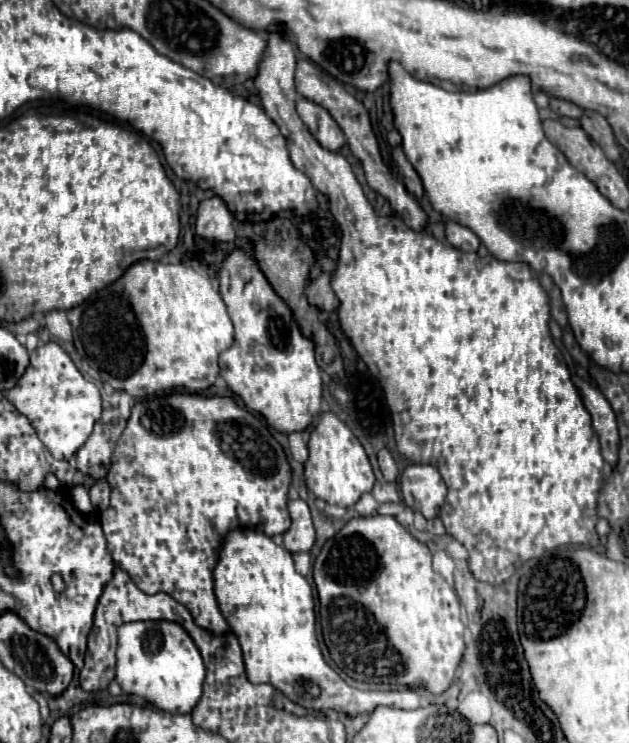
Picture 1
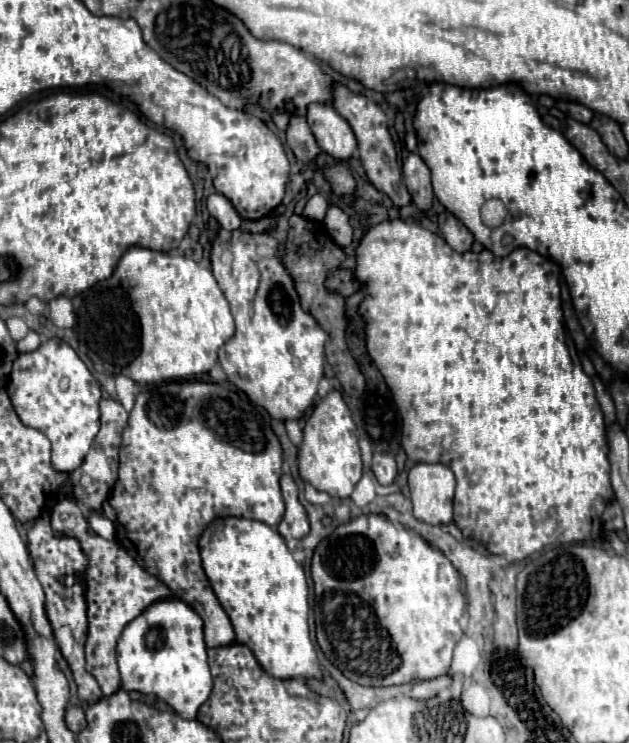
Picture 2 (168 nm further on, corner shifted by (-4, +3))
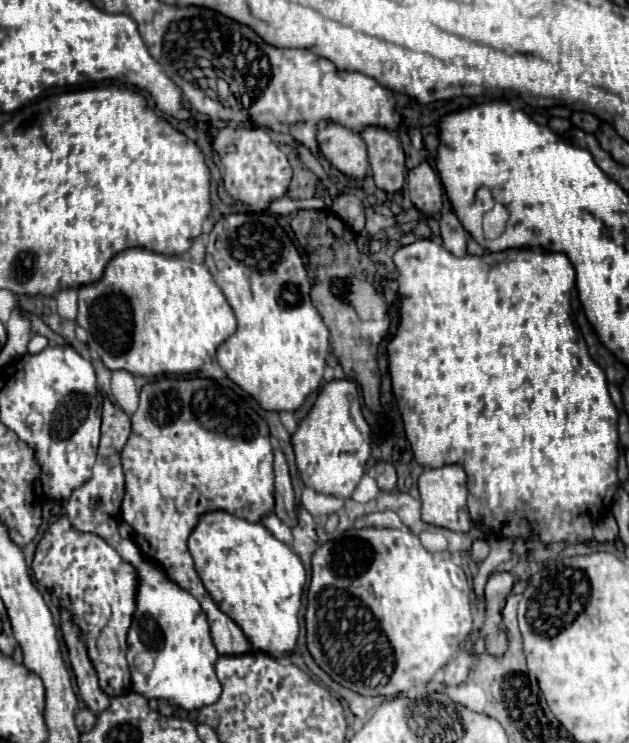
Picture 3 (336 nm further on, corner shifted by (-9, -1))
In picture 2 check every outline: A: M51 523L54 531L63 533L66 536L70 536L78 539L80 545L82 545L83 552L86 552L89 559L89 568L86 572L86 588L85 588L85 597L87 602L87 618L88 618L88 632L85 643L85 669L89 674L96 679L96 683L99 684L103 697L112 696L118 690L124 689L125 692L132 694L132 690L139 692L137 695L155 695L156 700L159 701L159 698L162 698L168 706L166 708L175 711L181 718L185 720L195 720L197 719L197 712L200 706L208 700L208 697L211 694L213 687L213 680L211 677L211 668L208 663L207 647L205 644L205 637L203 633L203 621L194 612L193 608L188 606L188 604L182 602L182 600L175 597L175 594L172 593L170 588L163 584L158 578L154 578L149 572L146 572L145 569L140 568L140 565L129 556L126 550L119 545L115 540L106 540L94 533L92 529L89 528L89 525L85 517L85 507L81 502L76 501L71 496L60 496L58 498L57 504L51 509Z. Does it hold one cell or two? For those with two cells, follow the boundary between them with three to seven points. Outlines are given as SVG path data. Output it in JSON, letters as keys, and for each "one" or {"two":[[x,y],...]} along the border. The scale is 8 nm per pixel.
{"A":{"two":[[174,597],[152,603],[123,628],[115,648],[121,688]]}}

